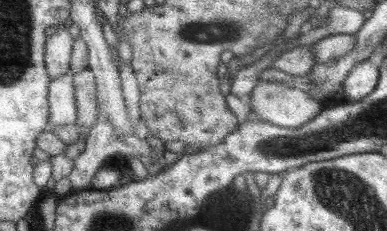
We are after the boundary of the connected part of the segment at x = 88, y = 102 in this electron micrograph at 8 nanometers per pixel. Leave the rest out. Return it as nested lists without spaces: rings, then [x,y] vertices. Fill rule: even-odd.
[[[86,67],[73,74],[74,97],[76,104],[75,124],[92,127],[97,122],[97,103],[95,102],[95,77]]]

